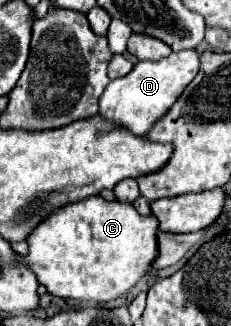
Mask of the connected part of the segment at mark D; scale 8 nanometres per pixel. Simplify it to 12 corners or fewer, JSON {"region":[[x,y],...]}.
{"region":[[192,49],[108,83],[100,115],[148,133],[200,71]]}

